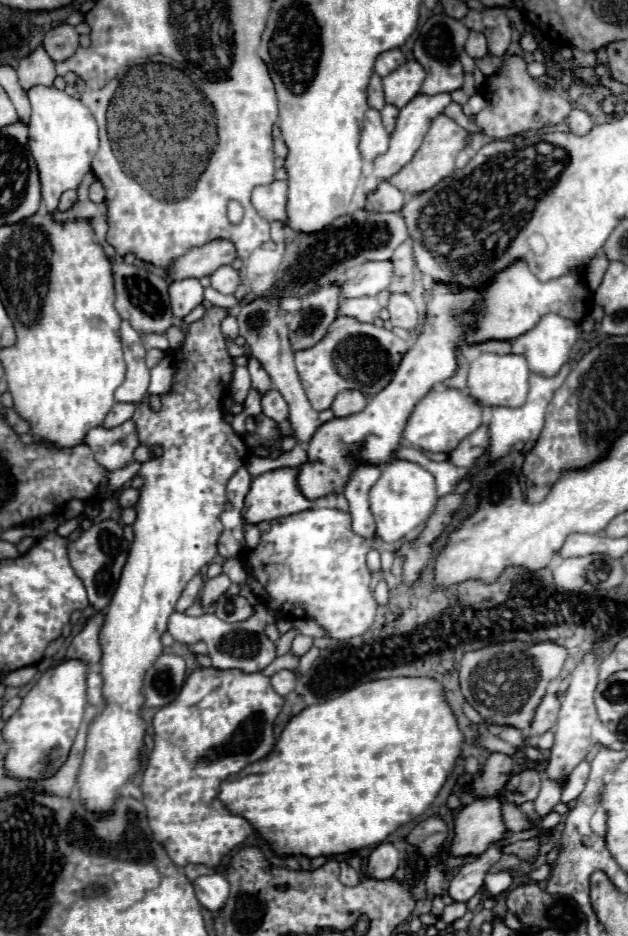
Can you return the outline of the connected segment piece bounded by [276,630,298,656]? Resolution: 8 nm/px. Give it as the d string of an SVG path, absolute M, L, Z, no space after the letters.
M290 630L290 632L282 634L282 638L276 642L276 652L278 652L278 656L284 656L284 654L290 652L290 642L294 640L296 634L298 634L296 630Z

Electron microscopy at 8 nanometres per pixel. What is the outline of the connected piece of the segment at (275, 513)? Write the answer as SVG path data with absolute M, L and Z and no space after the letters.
M278 468L252 480L242 518L258 524L262 520L274 520L308 510L312 506L314 502L300 494L298 468Z

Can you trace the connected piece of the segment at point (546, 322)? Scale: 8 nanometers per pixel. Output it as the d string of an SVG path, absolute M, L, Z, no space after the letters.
M548 314L530 332L522 334L512 342L512 354L524 356L528 360L528 368L532 374L556 376L556 372L560 372L560 368L570 360L570 352L578 340L578 332L580 332L578 324L556 314Z

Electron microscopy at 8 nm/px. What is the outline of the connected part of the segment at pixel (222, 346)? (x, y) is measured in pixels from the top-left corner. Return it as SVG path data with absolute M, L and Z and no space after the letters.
M212 306L206 310L204 318L194 322L182 346L174 352L174 380L166 394L160 396L162 408L152 410L148 402L142 402L134 412L134 424L138 432L140 444L152 448L160 446L162 456L150 456L142 466L138 476L144 480L140 488L140 498L134 506L138 514L138 522L134 522L134 542L128 552L128 562L122 570L120 584L106 608L104 626L100 630L100 674L104 680L104 708L92 720L88 728L86 754L78 770L78 794L92 814L112 814L116 800L122 796L122 788L126 782L134 778L142 764L144 752L144 736L146 736L146 720L142 718L144 706L144 676L148 668L156 662L156 656L164 654L162 634L168 630L168 618L176 608L176 602L192 576L196 576L204 566L208 566L216 558L216 544L222 534L220 514L228 502L226 484L238 472L238 468L246 462L248 446L246 442L232 430L232 426L224 420L224 400L230 392L230 382L234 378L234 358L228 354L228 346L224 334L220 330L222 320L228 316L228 308Z

